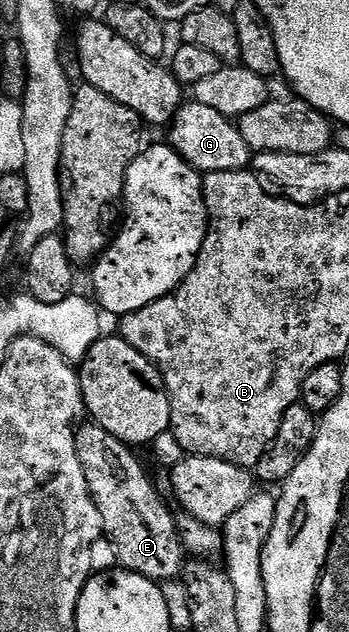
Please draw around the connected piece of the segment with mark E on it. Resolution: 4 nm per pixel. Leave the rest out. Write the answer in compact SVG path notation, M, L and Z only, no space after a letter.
M95 423L81 424L76 430L76 450L82 463L82 471L86 473L86 487L90 487L90 495L94 499L94 507L98 507L98 515L102 515L103 536L114 543L119 564L150 580L163 583L175 581L181 576L186 564L186 550L178 536L178 521L170 510L164 506L162 498L156 494L144 465L135 457L133 450L124 445L110 431Z

